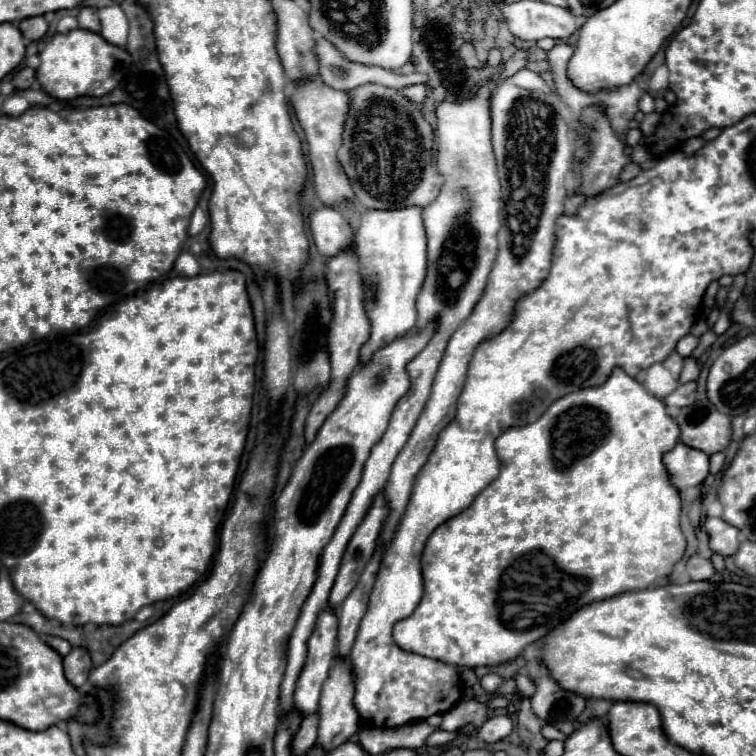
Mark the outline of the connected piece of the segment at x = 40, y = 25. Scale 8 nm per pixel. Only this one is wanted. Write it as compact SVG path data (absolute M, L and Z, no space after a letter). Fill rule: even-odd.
M35 16L35 18L25 18L19 22L19 30L23 32L23 36L27 40L41 40L47 32L47 20L43 16Z

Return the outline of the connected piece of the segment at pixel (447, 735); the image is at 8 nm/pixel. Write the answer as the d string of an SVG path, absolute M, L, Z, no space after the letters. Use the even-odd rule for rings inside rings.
M435 730L435 732L433 732L429 738L427 738L425 746L427 746L427 748L439 748L439 746L445 746L445 744L449 744L453 738L455 738L455 732Z

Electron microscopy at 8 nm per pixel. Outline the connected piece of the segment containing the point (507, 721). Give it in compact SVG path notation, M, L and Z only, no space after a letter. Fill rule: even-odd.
M507 714L503 716L493 716L489 718L481 728L479 728L479 740L485 744L495 744L499 740L503 740L505 736L509 736L513 730L513 722Z

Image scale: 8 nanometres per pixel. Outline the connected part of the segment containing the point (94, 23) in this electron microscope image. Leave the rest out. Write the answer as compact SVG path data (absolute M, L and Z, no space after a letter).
M81 8L77 18L79 18L79 28L95 30L95 32L101 30L101 22L99 22L99 16L97 16L95 8Z

